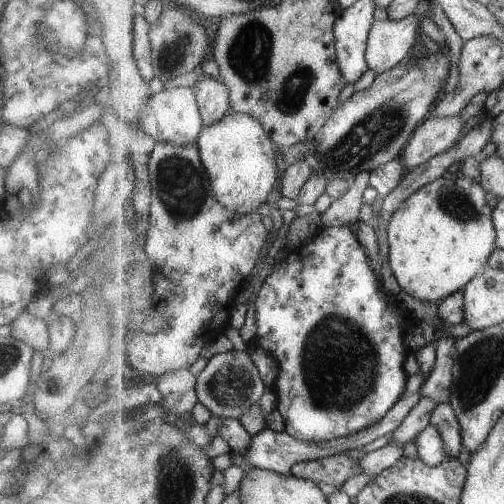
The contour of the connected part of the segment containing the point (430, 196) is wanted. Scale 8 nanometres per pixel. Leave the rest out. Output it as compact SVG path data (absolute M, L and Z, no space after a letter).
M455 172L451 176L437 178L431 184L419 188L415 194L409 196L396 214L391 216L389 220L389 226L387 226L387 240L389 240L389 266L392 269L392 273L395 276L401 290L415 299L420 299L424 302L433 302L437 306L443 303L451 294L456 294L459 290L464 290L472 281L473 278L483 274L487 268L487 260L489 256L496 250L496 226L493 221L494 208L489 204L487 200L487 194L485 194L484 187L481 184L467 176L455 177Z

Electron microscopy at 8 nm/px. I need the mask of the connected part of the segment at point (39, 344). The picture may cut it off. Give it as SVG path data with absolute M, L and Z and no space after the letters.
M24 310L8 326L11 329L9 336L31 349L44 350L48 347L48 326L45 320L27 315Z

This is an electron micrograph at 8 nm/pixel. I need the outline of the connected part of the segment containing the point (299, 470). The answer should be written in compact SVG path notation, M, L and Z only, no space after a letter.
M344 453L320 460L299 462L292 469L293 475L315 482L325 495L342 491L349 478L362 473L363 468L359 460Z

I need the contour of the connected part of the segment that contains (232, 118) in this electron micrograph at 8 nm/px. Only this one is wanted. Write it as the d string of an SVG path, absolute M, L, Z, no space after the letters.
M229 110L221 120L204 128L195 146L212 181L211 191L223 206L245 215L257 212L269 202L281 178L275 154L278 147L255 118Z

